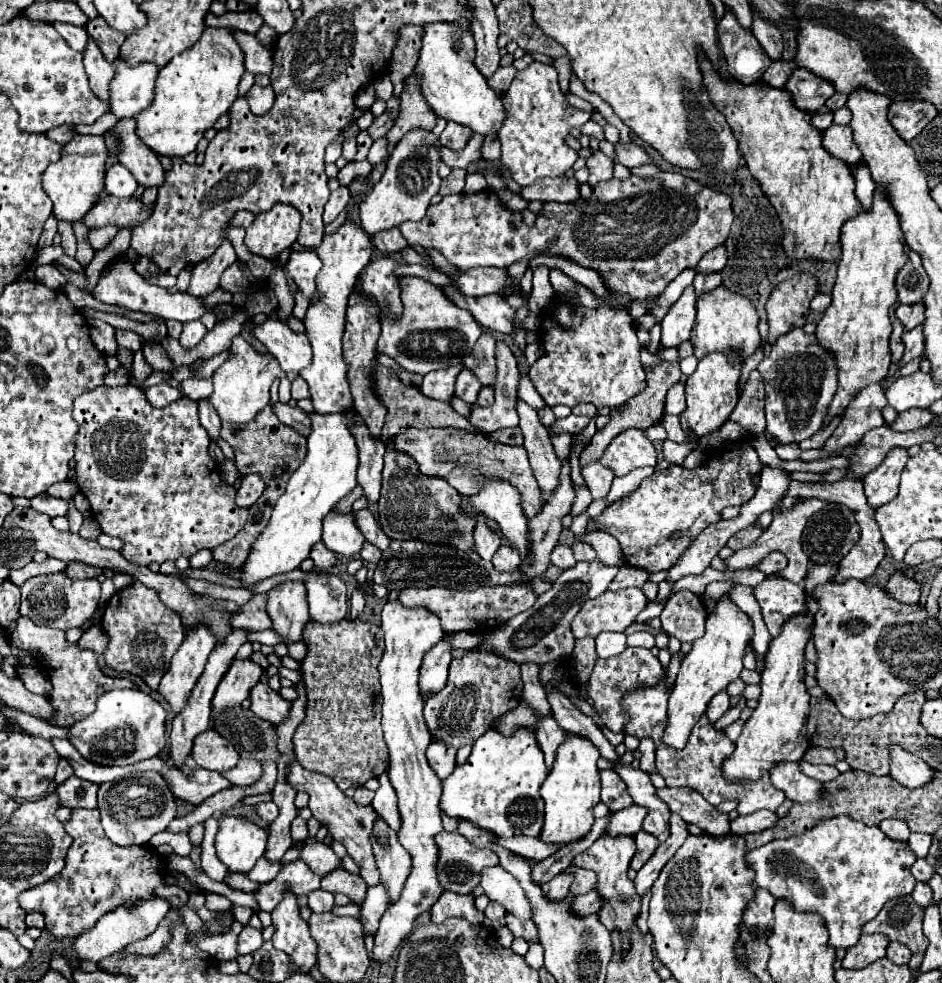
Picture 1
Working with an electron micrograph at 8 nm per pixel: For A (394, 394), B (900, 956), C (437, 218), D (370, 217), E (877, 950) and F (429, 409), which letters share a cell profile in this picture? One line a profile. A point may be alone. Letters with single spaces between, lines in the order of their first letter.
A F
B
C
D
E

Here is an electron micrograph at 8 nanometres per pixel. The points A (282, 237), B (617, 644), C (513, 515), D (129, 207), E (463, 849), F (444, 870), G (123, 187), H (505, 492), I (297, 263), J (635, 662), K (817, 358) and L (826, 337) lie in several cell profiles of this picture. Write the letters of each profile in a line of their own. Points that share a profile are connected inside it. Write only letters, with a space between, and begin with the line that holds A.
A
B
C H
D
E F
G
I
J
K
L

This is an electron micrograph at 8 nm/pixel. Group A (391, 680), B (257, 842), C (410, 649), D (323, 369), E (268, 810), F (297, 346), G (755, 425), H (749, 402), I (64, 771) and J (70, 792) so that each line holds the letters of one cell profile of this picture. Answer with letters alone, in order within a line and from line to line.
A C
B
D
E
F
G H
I
J

